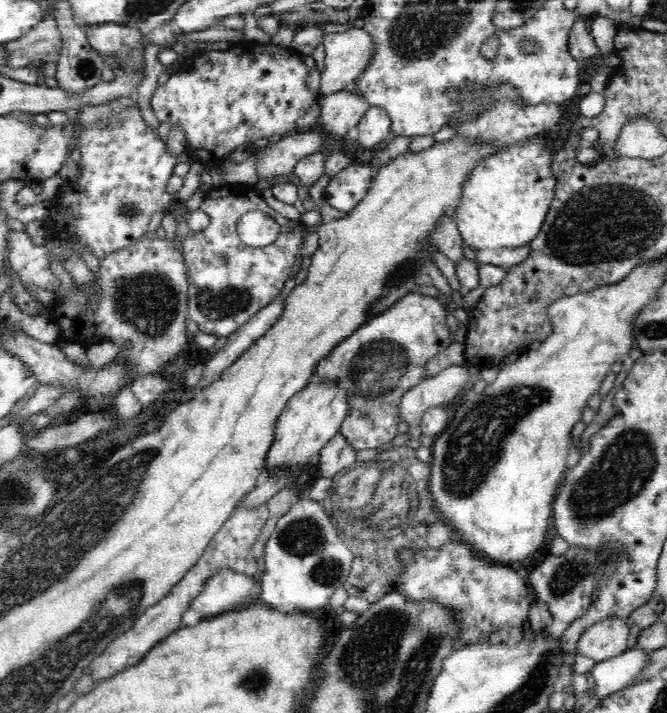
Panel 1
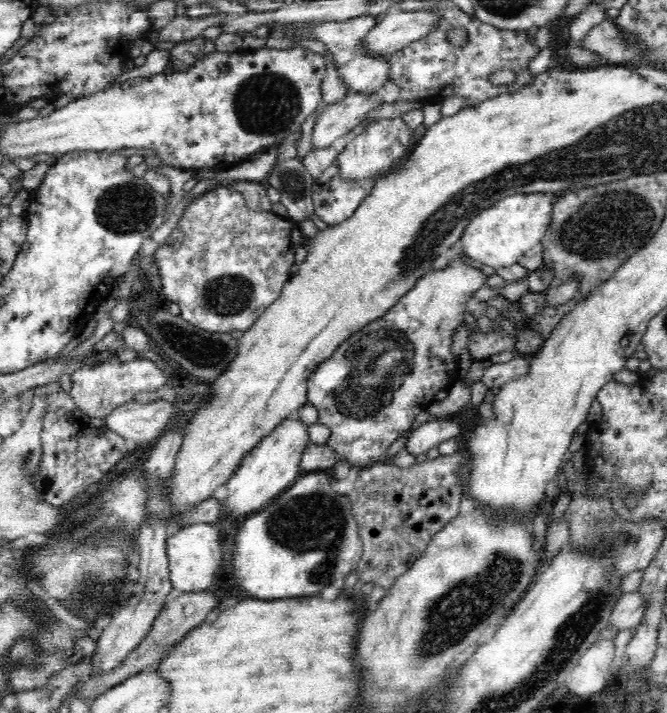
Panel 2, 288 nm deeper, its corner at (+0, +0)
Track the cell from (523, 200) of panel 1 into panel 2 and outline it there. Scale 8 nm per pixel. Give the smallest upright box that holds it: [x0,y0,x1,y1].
[462,194,554,270]

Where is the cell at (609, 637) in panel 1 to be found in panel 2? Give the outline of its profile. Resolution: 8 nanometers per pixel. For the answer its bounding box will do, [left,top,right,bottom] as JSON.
[610,592,648,630]

